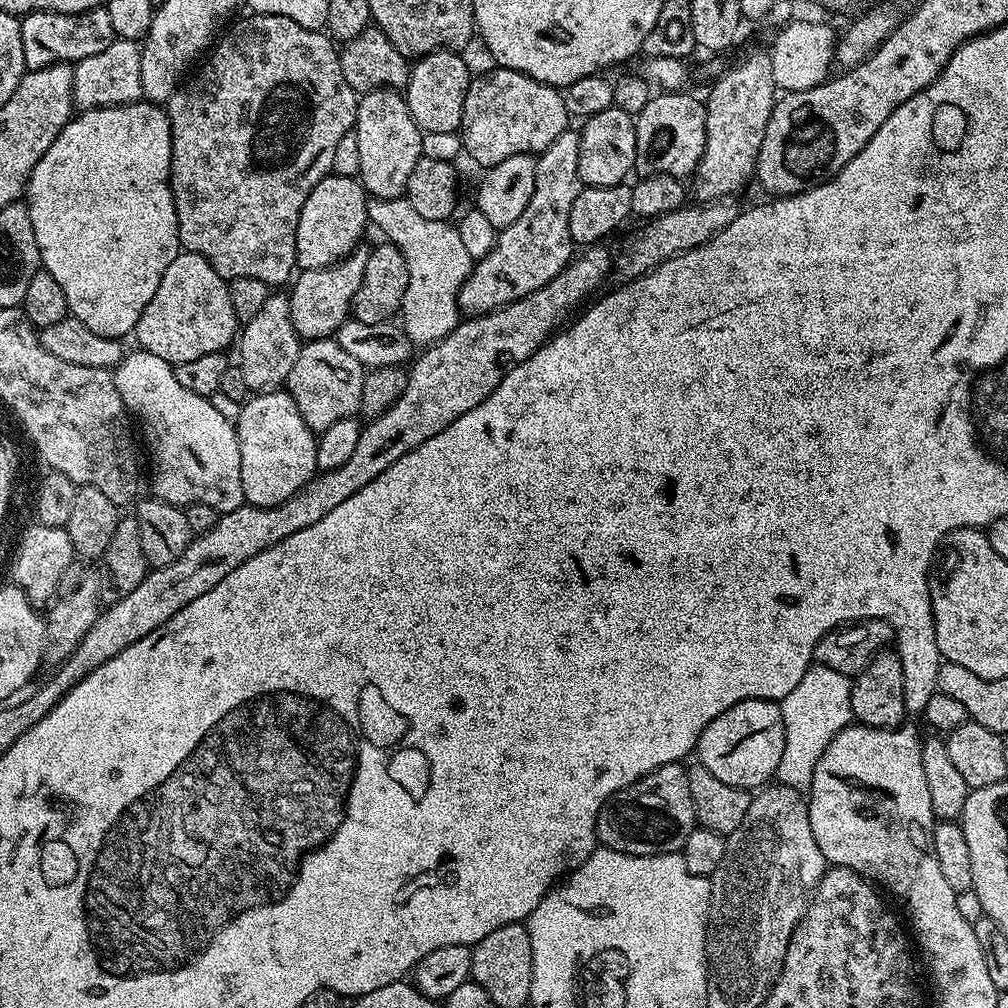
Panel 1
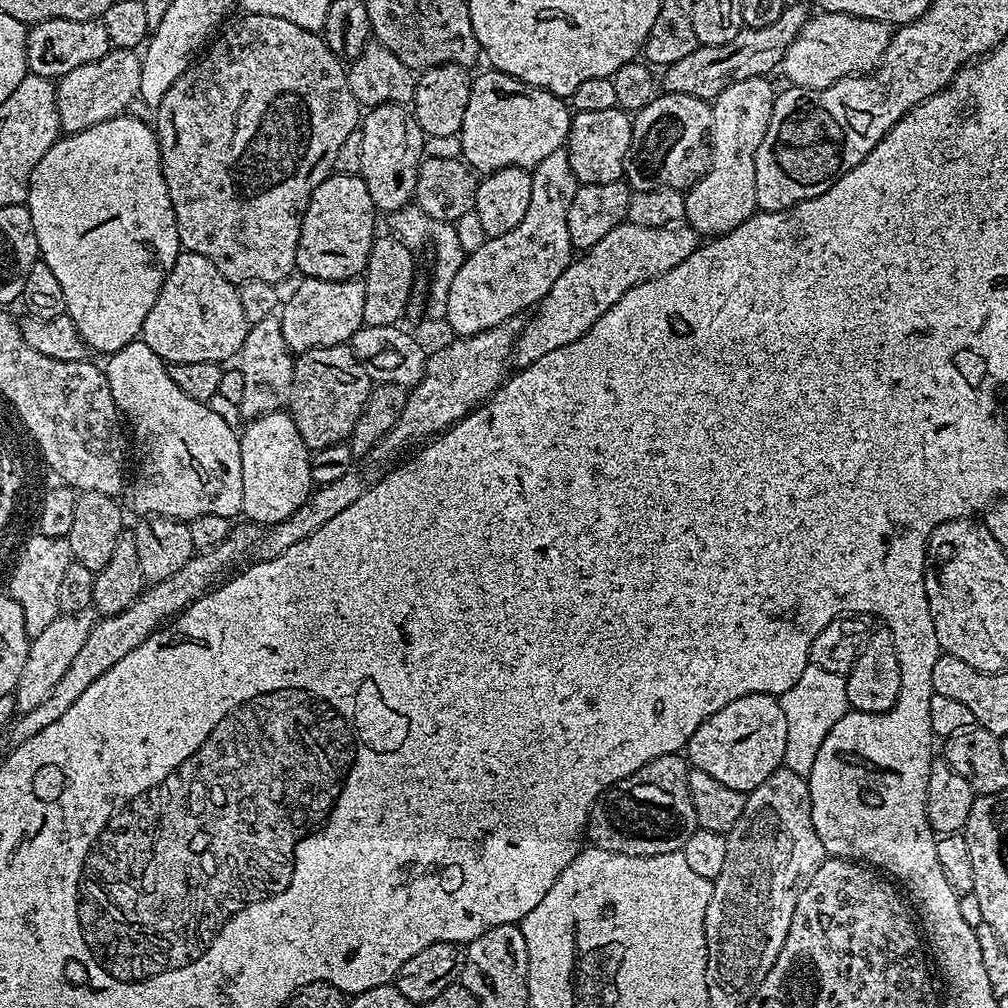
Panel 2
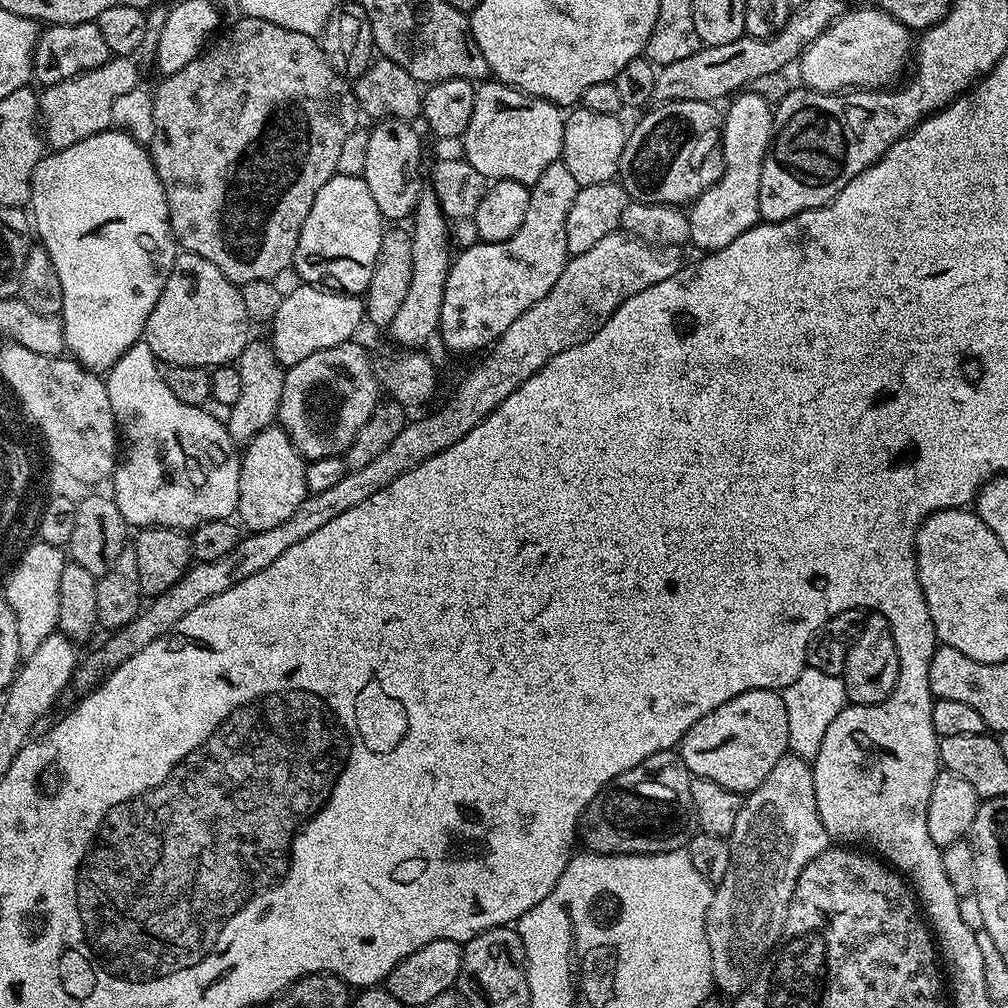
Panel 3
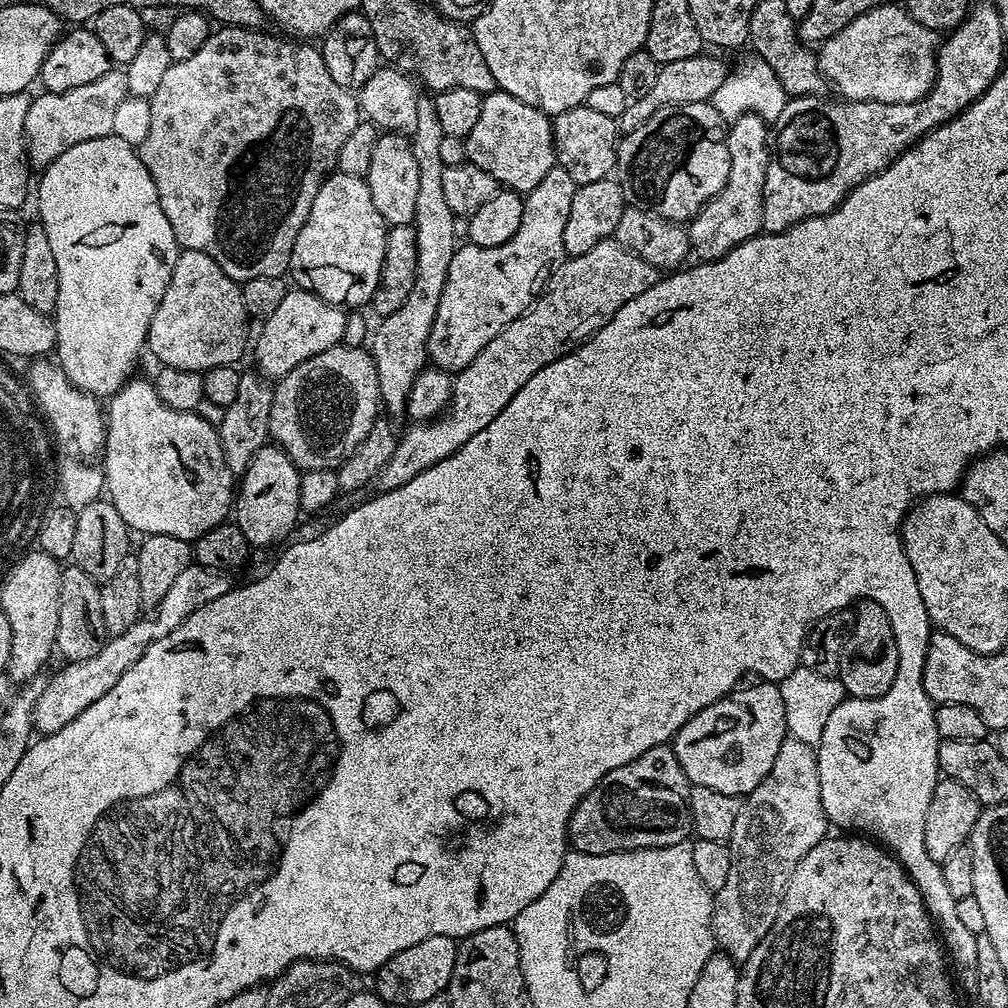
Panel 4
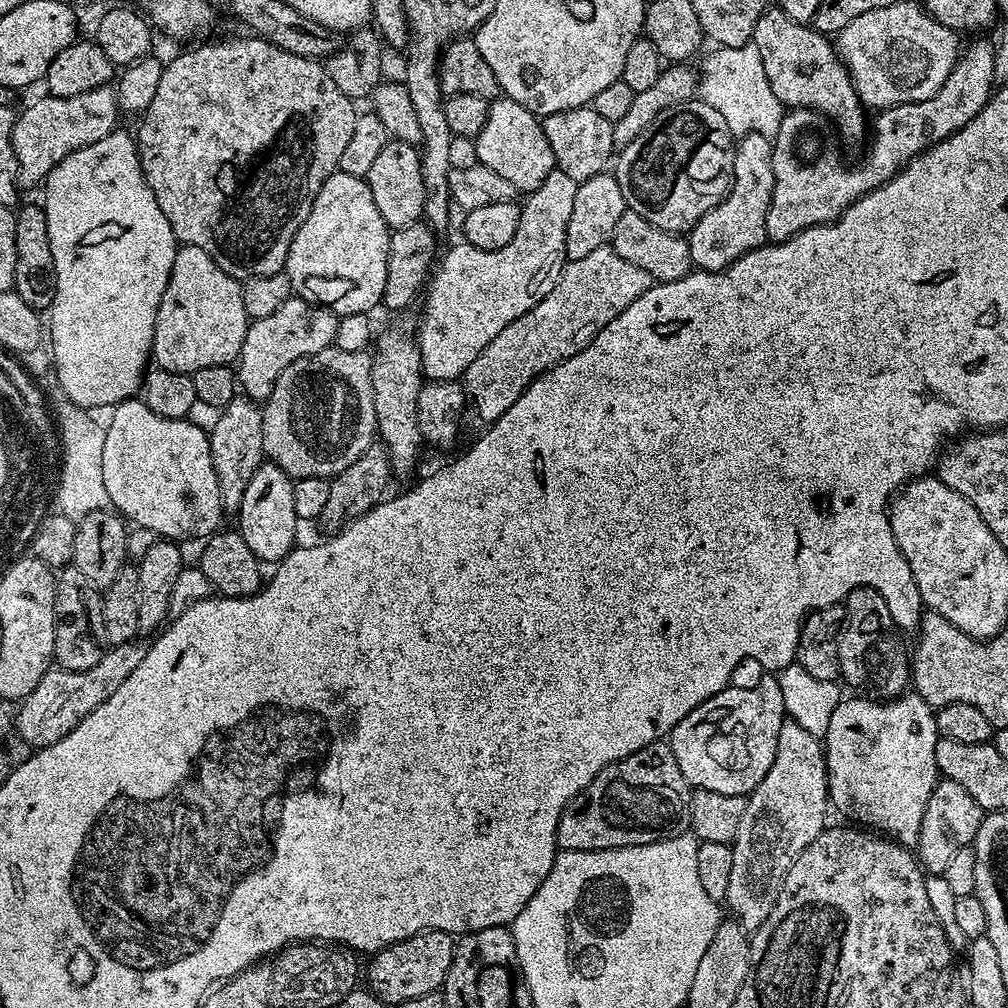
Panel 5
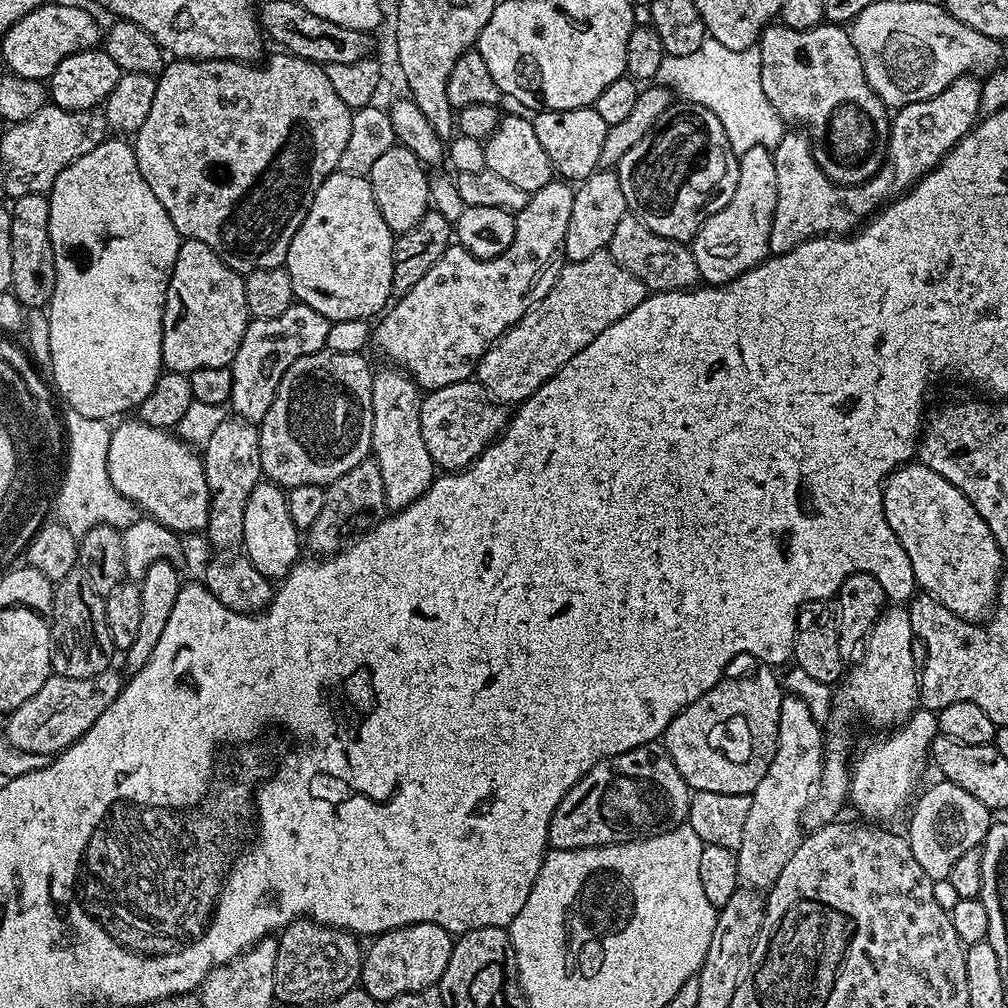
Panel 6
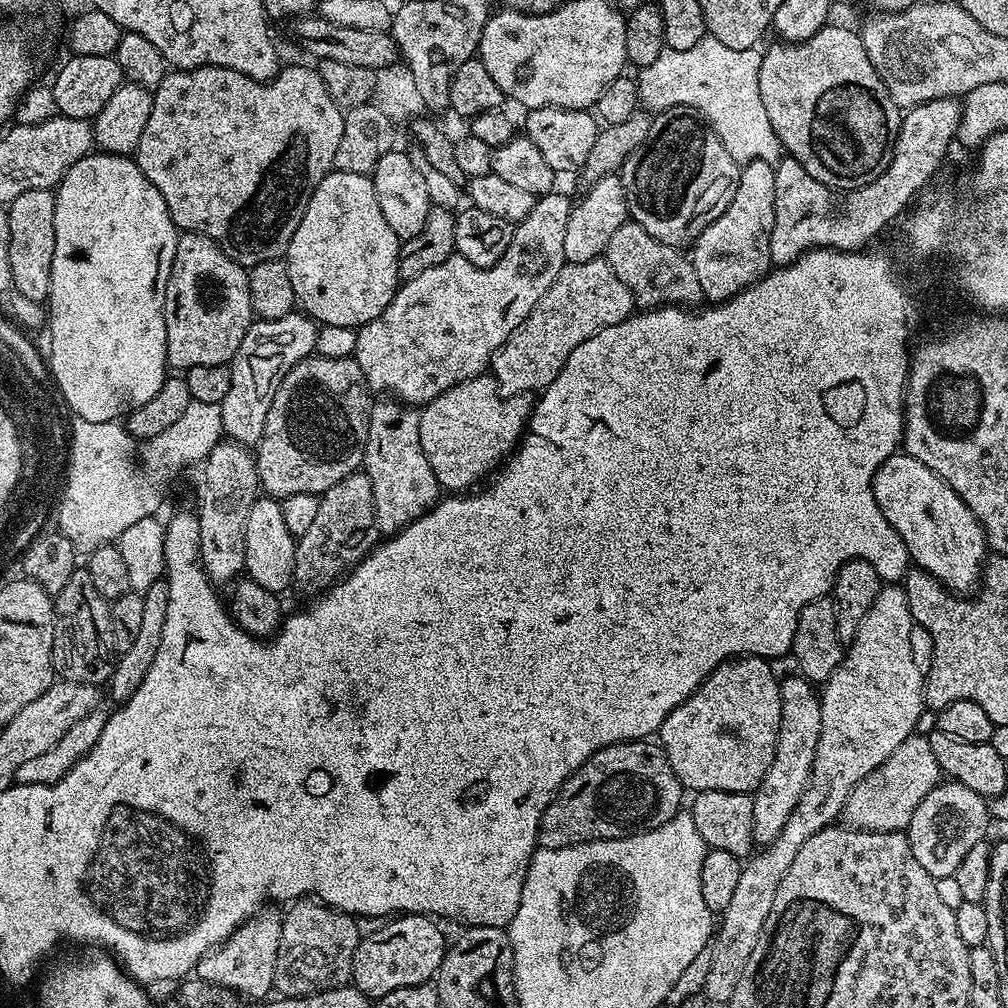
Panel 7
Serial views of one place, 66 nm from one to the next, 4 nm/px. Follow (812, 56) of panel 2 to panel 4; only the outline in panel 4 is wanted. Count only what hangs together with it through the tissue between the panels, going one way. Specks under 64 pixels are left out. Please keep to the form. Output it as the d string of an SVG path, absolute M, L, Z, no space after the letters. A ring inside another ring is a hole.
M885 2L874 10L854 18L850 26L838 30L834 38L825 40L818 48L818 67L827 83L837 88L845 100L873 100L874 102L914 102L932 89L936 80L937 33L931 32L922 22L914 22L907 7L900 8Z

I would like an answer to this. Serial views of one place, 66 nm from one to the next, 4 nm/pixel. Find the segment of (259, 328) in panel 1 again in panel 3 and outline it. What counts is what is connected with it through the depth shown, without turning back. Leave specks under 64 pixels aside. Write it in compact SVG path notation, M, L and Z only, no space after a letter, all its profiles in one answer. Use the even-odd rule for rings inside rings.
M256 338L249 339L235 365L242 378L242 387L238 402L230 410L227 423L229 437L236 446L243 446L253 440L262 430L273 427L278 414L278 402L282 402L282 382L285 369L278 362L271 343L264 344Z

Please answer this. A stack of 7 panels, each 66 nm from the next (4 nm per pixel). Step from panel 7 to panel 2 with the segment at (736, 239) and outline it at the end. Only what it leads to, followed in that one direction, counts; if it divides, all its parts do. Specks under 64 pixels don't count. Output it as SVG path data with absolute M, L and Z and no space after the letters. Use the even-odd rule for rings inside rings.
M759 76L734 82L711 101L708 169L697 184L684 192L684 220L701 238L725 236L758 211L754 194L754 158L758 146L762 146L762 138L766 138L766 126L770 126L770 114L778 95L770 81L768 76Z

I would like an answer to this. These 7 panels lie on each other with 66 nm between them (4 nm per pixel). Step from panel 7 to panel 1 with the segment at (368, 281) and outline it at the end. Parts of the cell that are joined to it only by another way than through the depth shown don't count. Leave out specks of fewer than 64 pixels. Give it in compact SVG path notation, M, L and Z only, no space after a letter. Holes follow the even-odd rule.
M329 174L310 190L306 206L298 218L296 235L296 263L301 269L331 268L352 254L352 249L361 243L360 235L369 227L369 195L364 185L355 176Z

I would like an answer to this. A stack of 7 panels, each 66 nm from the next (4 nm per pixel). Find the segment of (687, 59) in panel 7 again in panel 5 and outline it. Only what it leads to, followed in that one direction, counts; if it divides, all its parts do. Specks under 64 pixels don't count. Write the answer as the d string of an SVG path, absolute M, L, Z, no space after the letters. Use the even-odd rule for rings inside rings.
M752 43L743 44L737 48L717 47L704 60L704 65L698 68L698 96L705 100L722 118L726 118L726 126L731 130L733 137L739 138L750 132L757 132L763 136L775 137L778 126L785 114L785 107L774 98L774 90L770 90L770 82L766 78L766 66L762 66L762 54Z

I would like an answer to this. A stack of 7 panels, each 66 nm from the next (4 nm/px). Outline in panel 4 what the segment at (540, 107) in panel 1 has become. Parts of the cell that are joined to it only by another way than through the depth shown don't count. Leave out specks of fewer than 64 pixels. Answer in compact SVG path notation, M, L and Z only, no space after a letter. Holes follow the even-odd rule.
M499 90L487 93L483 97L482 114L478 116L474 130L470 130L470 134L464 140L464 145L468 151L467 163L478 166L478 170L486 170L486 174L490 174L490 178L494 178L497 185L521 194L532 192L534 186L538 186L538 182L542 182L542 178L546 178L546 174L550 174L550 170L557 167L552 120L549 116Z

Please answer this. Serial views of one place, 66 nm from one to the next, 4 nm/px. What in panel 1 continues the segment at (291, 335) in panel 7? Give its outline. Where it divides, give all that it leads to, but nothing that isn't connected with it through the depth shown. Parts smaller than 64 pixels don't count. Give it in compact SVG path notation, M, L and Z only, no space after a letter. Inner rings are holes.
M357 246L352 249L352 254L344 257L339 264L331 268L305 268L291 281L292 292L290 291L288 296L290 322L294 322L294 330L300 335L301 341L326 340L335 337L337 330L344 325L345 320L349 319L354 296L358 294L358 286L362 286L362 274L366 274L368 254L367 247Z

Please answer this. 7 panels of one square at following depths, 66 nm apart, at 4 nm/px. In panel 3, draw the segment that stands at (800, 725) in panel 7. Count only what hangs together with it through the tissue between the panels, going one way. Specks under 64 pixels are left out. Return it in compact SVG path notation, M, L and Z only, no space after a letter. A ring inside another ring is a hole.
M791 754L778 758L774 770L766 774L754 791L747 793L738 822L734 822L734 830L727 842L730 846L730 870L726 870L726 878L715 885L712 893L706 914L706 942L710 946L713 985L717 989L720 987L728 998L735 998L752 983L760 965L780 940L786 910L802 870L806 870L806 866L830 846L826 828L818 818L812 764Z

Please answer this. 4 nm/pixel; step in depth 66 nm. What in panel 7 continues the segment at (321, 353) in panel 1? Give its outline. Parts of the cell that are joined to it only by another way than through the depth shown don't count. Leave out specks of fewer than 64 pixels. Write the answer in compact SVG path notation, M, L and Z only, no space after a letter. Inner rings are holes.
M313 354L300 360L282 378L274 402L270 402L270 414L266 414L266 426L260 443L255 445L256 473L260 487L273 498L290 494L322 494L330 490L342 478L357 471L363 465L370 415L370 389L364 371L352 356L330 358Z

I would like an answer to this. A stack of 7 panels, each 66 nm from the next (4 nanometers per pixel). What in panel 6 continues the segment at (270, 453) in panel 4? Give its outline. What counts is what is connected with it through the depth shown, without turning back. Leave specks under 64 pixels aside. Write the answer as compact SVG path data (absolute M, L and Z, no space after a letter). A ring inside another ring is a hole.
M261 482L254 486L250 502L246 502L246 515L242 522L244 531L243 555L262 575L273 582L279 582L301 559L302 532L290 519L290 509L286 506L286 492L279 484Z

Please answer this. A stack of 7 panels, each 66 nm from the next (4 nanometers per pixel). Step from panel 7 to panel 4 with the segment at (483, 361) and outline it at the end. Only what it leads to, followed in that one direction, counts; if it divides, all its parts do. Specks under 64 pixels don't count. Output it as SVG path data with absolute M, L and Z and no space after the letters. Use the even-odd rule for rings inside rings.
M554 167L532 192L524 196L522 223L518 226L518 234L510 238L510 242L502 242L502 246L483 248L471 242L459 245L450 258L450 270L446 278L446 286L442 290L442 298L438 302L438 314L434 314L434 326L428 339L428 359L435 367L443 368L449 374L462 371L514 318L518 318L537 300L552 278L553 272L565 259L562 246L562 234L566 231L566 217L570 214L570 205L574 203L577 185L566 170Z

